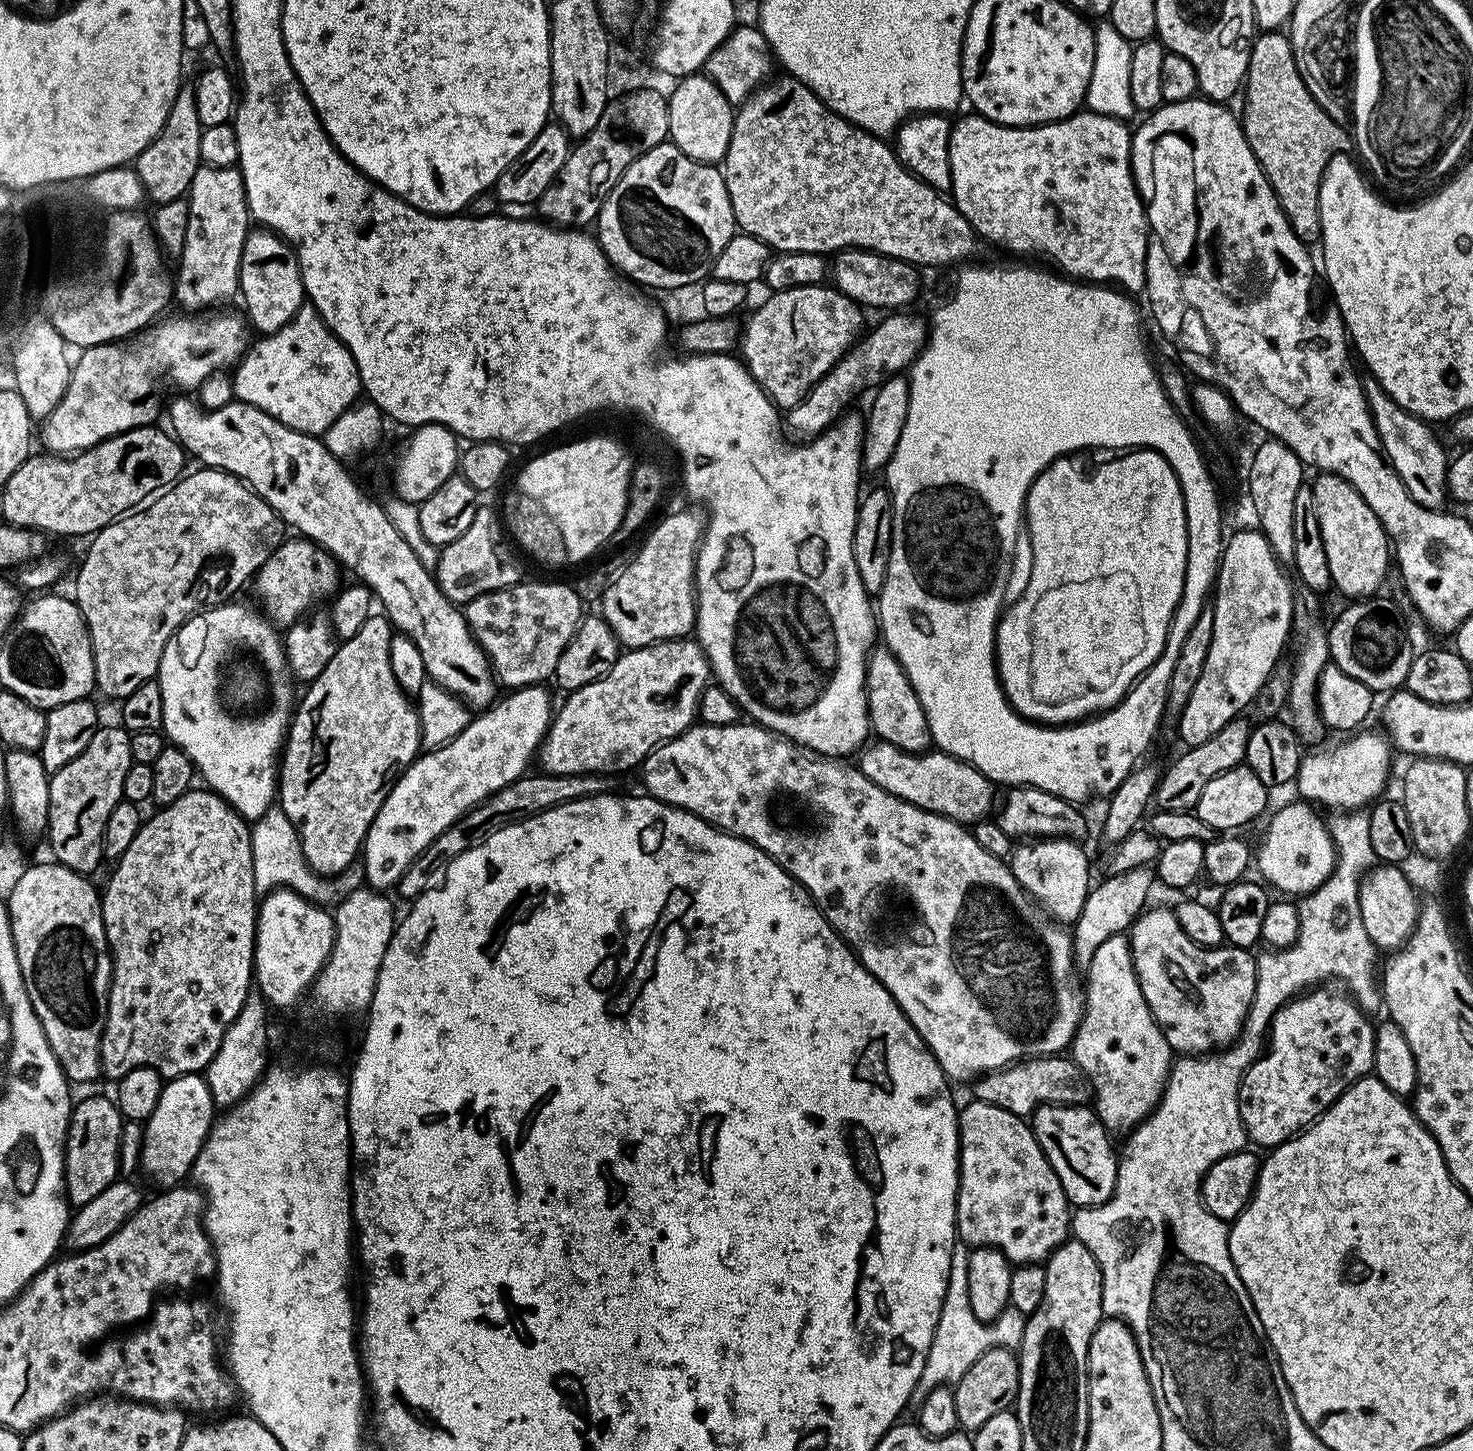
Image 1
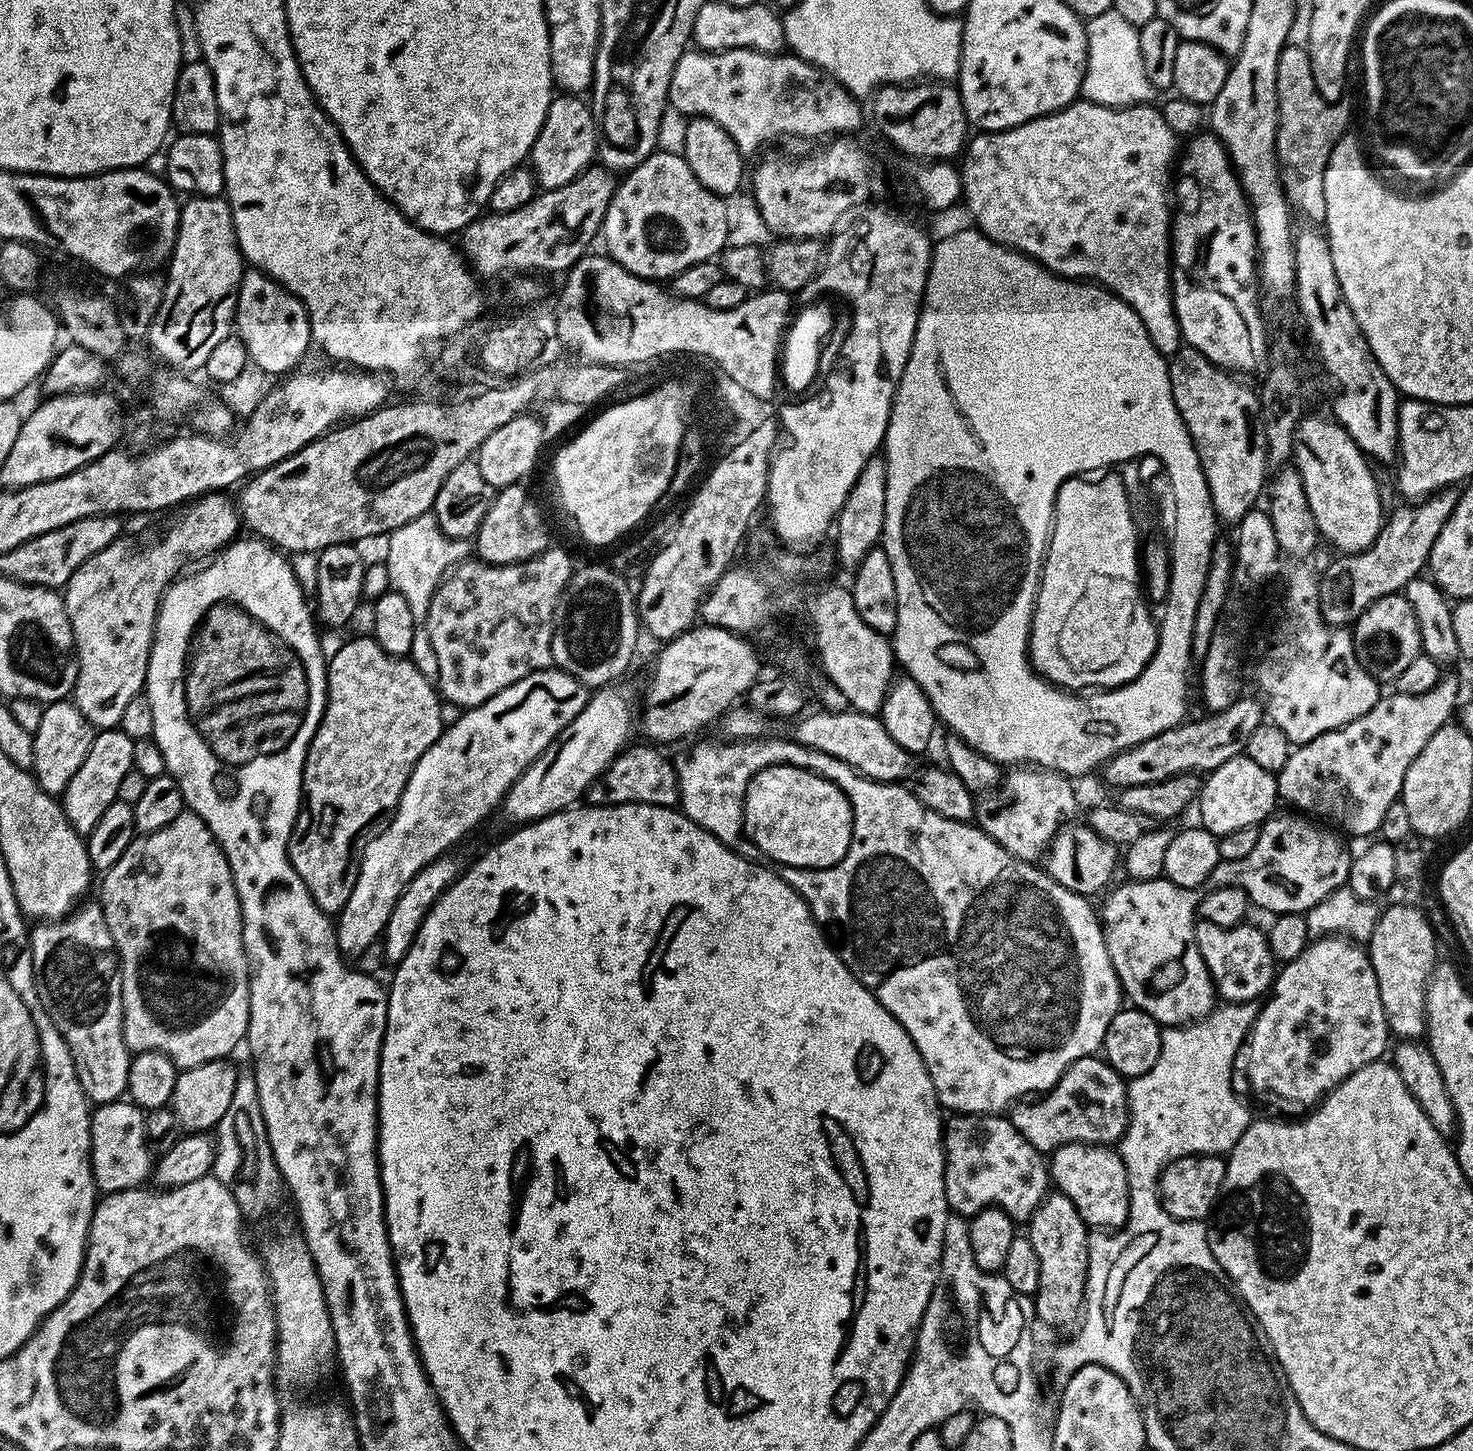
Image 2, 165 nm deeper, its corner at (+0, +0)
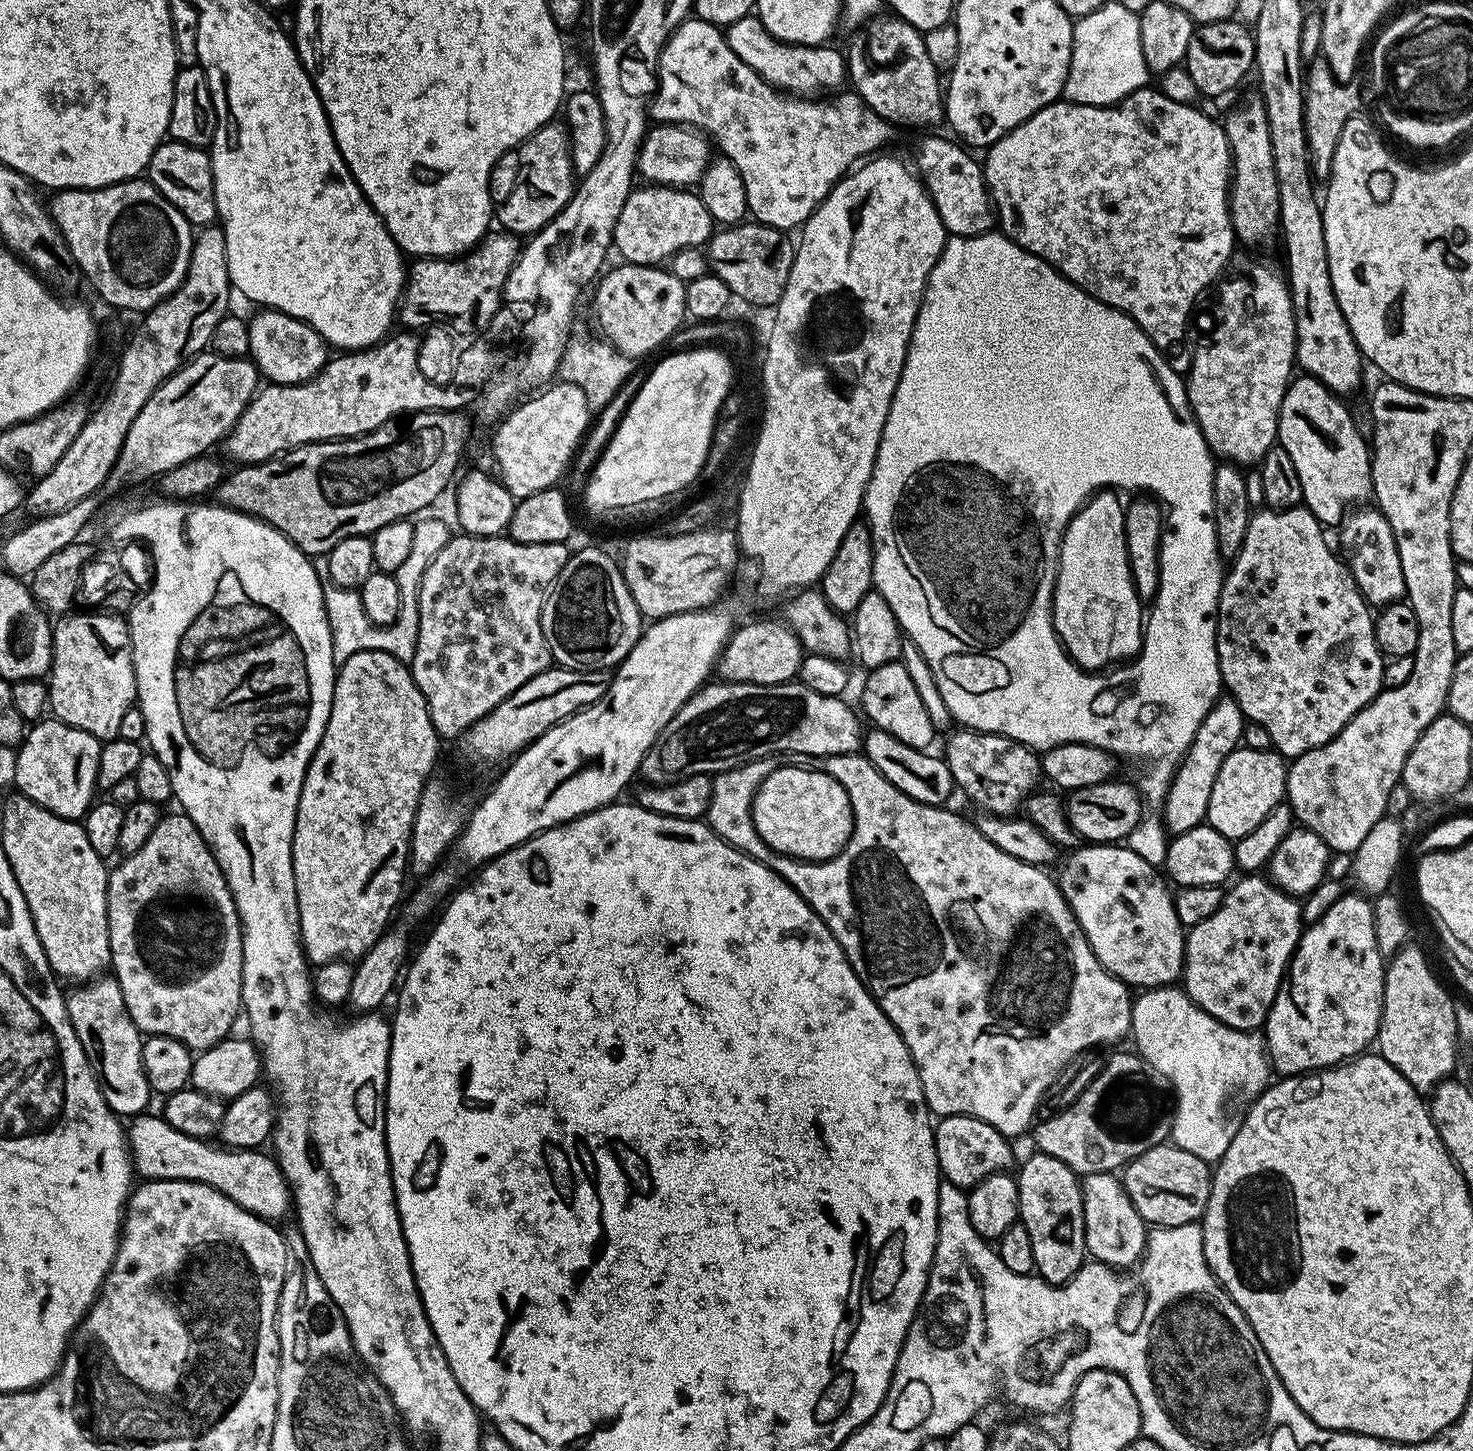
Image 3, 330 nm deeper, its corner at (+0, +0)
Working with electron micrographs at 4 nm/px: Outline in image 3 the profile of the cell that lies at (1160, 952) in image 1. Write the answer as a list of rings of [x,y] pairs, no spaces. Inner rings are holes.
[[[1089,843],[1065,856],[1054,879],[1101,966],[1136,990],[1175,985],[1184,970],[1186,929],[1178,922],[1167,883],[1157,886],[1160,897],[1152,904],[1152,879],[1157,872],[1154,865],[1119,843]],[[1152,924],[1156,932],[1152,932]]]

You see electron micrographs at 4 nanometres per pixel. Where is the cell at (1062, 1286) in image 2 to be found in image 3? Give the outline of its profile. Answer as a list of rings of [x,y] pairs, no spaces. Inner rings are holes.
[[[1036,1150],[1033,1156],[1021,1166],[1016,1176],[1018,1186],[1018,1202],[1020,1203],[1019,1223],[1026,1226],[1026,1234],[1030,1234],[1030,1242],[1034,1249],[1035,1275],[1043,1278],[1047,1284],[1062,1286],[1067,1280],[1076,1277],[1076,1271],[1086,1262],[1084,1246],[1084,1211],[1082,1210],[1081,1177],[1066,1162],[1058,1162],[1058,1158],[1050,1158],[1050,1154]]]

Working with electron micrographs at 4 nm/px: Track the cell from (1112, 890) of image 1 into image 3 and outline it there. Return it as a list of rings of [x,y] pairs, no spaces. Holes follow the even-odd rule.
[[[1231,694],[1221,695],[1206,714],[1206,718],[1202,718],[1192,744],[1180,759],[1164,796],[1162,823],[1172,836],[1181,836],[1186,830],[1194,830],[1199,824],[1205,823],[1210,793],[1214,790],[1214,778],[1218,778],[1222,762],[1226,762],[1230,753],[1243,741],[1245,723],[1245,714]]]

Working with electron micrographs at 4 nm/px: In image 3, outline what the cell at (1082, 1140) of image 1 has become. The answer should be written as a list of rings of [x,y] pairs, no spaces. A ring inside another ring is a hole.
[[[1099,1172],[1083,1177],[1082,1210],[1084,1211],[1084,1246],[1093,1261],[1108,1264],[1117,1270],[1128,1270],[1144,1254],[1146,1225],[1144,1219],[1134,1210],[1119,1175]]]

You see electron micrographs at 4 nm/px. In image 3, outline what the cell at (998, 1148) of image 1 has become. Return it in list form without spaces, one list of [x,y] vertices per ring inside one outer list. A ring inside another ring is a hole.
[[[946,1116],[935,1125],[936,1157],[940,1163],[940,1175],[945,1181],[959,1188],[971,1190],[987,1176],[996,1172],[1008,1172],[1012,1164],[1012,1148],[1009,1137],[1003,1136],[994,1126],[973,1116]]]

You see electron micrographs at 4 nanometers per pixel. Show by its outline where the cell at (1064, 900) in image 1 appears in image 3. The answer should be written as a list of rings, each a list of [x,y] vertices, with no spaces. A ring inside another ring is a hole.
[[[975,730],[956,731],[947,737],[948,745],[942,751],[943,759],[950,766],[953,785],[959,791],[961,788],[985,813],[994,816],[1013,815],[1037,787],[1036,779],[1041,779],[1040,756],[1028,745],[1020,744],[1008,736]]]

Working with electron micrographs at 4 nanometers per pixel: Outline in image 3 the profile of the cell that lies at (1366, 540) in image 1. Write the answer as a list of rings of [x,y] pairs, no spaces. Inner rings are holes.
[[[1300,374],[1289,383],[1284,392],[1280,407],[1280,430],[1278,433],[1279,447],[1294,458],[1294,467],[1298,470],[1298,479],[1302,481],[1303,507],[1314,513],[1321,525],[1339,525],[1345,519],[1346,513],[1353,506],[1365,503],[1364,499],[1372,496],[1372,457],[1370,444],[1362,433],[1356,429],[1348,408],[1341,397],[1332,392],[1320,380],[1307,374]]]

